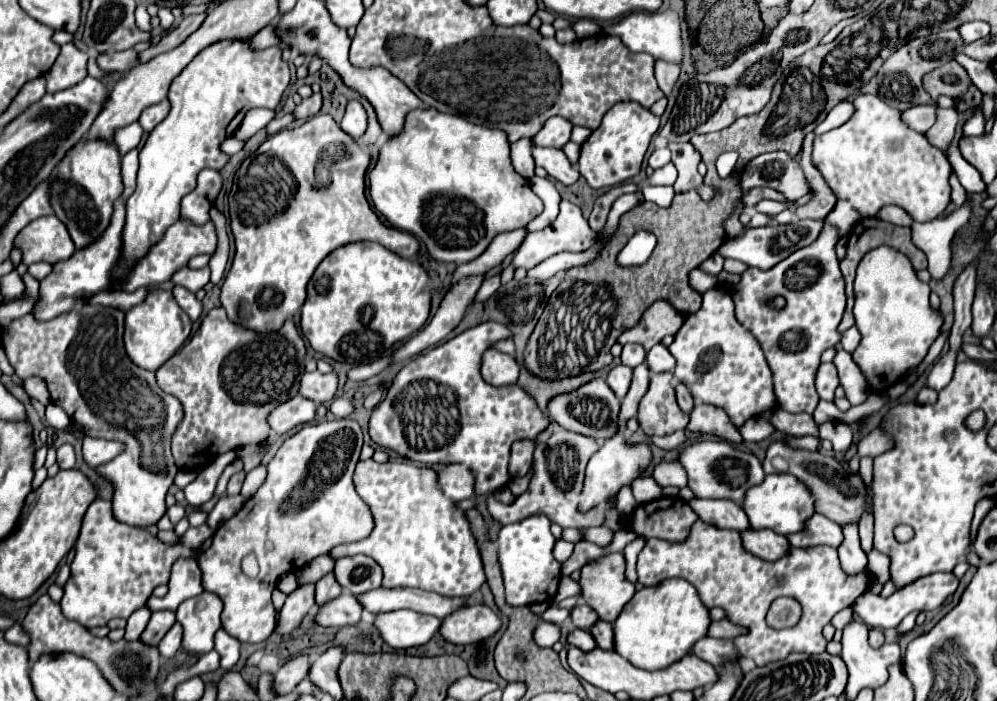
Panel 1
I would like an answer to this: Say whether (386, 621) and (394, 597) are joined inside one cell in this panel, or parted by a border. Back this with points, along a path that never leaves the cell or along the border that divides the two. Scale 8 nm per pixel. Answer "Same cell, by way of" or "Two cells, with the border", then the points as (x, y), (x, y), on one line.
Two cells, with the border (375, 614), (381, 612), (392, 612), (393, 610), (409, 609), (413, 610), (413, 612), (420, 612), (421, 614), (436, 616), (441, 620)

